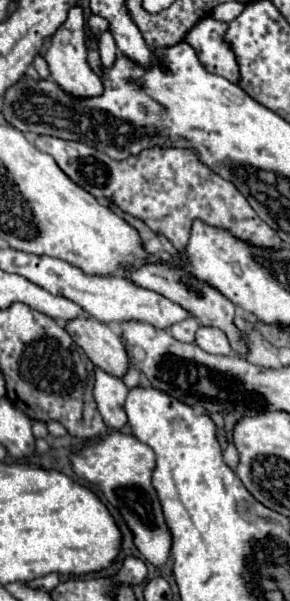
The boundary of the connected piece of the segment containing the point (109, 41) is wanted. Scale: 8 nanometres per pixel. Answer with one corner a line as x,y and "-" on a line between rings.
102,32
98,38
98,52
100,52
100,60
104,66
112,64
112,60
116,60
116,42
112,32

